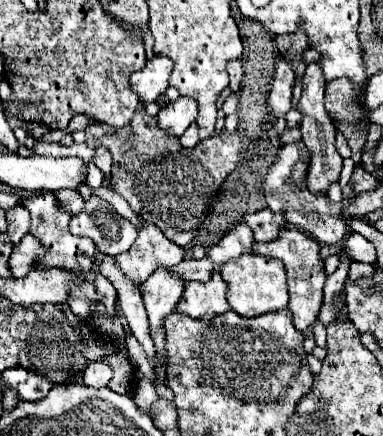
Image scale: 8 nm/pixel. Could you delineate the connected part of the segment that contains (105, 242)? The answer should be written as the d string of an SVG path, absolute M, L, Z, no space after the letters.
M90 196L80 214L72 216L70 232L94 240L102 254L116 256L126 252L136 240L136 228L122 218L106 200Z

